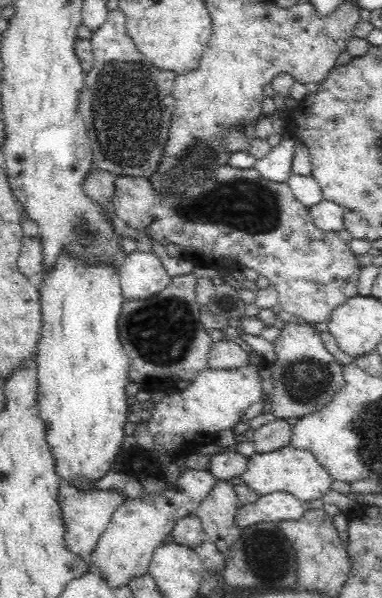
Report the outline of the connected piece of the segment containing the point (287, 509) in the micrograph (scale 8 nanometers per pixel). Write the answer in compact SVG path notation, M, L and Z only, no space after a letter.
M272 492L261 496L256 504L240 506L236 525L240 530L262 522L292 522L304 516L304 503L288 492Z

